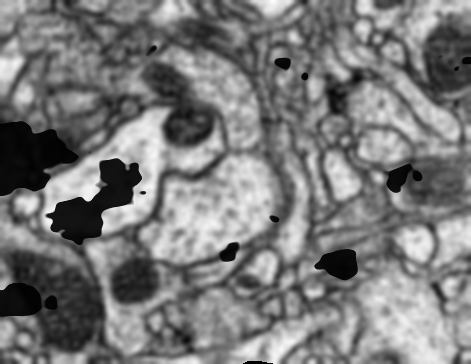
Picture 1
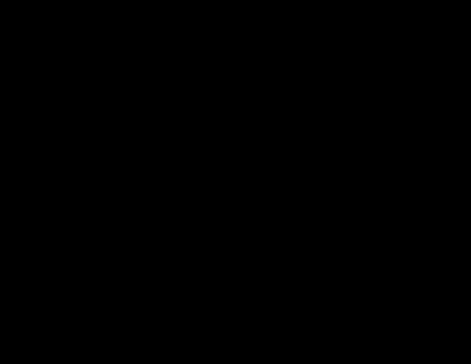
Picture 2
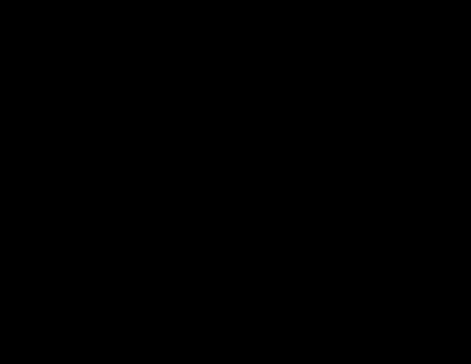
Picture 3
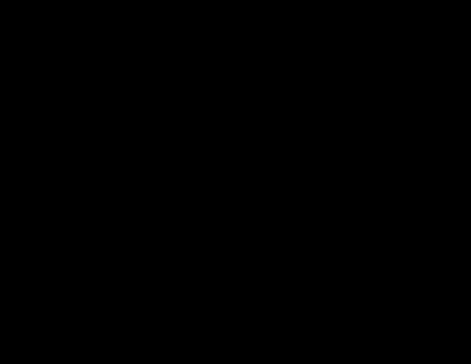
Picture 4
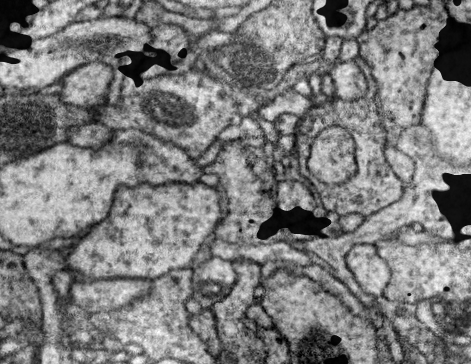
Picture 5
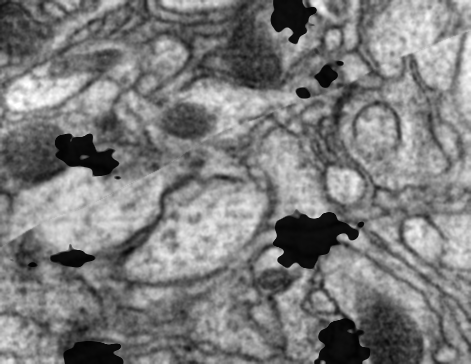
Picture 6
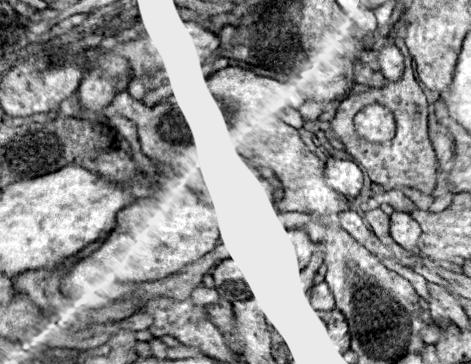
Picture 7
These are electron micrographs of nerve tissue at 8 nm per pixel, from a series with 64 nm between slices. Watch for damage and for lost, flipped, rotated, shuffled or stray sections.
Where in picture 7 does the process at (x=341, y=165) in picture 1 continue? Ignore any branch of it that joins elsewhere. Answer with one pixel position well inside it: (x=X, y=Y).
(x=344, y=177)

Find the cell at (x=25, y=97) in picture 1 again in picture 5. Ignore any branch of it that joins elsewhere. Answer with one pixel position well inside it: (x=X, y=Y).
(x=123, y=44)

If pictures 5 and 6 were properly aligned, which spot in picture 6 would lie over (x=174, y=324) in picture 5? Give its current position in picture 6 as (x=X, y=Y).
(x=237, y=318)

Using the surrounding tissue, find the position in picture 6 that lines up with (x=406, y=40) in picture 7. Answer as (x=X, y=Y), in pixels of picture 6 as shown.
(x=373, y=54)

